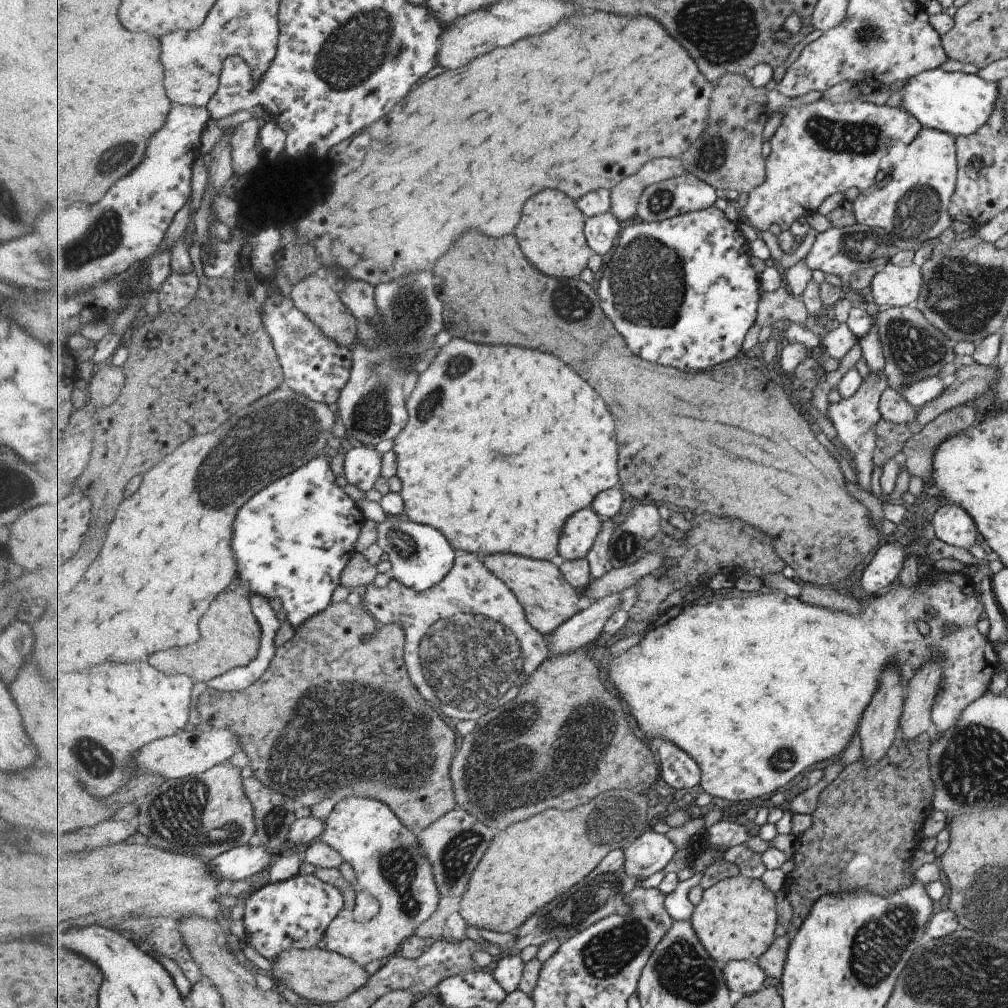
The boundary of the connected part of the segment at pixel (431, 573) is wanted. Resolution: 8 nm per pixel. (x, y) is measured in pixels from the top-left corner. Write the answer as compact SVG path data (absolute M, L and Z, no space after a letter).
M388 515L384 521L375 523L375 526L375 542L381 546L381 550L387 552L393 564L393 578L403 586L423 592L442 583L453 570L457 551L438 528L413 522L406 517Z

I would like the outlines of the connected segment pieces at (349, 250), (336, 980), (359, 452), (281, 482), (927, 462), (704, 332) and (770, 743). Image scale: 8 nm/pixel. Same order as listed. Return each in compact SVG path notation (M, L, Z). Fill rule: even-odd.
M593 12L583 18L569 18L569 22L559 24L559 28L553 28L543 36L525 38L509 48L497 48L497 50L473 60L471 64L467 64L467 68L447 70L445 74L441 74L437 78L421 82L419 88L415 88L415 92L411 96L407 96L407 100L403 100L403 104L399 108L395 108L395 112L391 112L391 116L387 116L387 120L379 120L379 124L373 124L371 128L359 132L359 136L369 136L371 144L389 144L389 146L371 146L369 144L367 154L363 158L359 158L359 156L349 154L349 148L353 146L353 140L357 142L357 136L339 144L339 148L335 148L335 152L331 152L331 162L335 166L335 178L337 178L333 192L329 194L325 204L317 204L313 208L313 212L307 218L303 218L295 228L301 236L309 238L315 244L319 256L323 258L323 266L347 270L347 274L345 274L347 280L349 280L349 272L351 272L355 278L365 280L376 287L383 282L393 282L393 280L403 278L405 272L433 270L437 260L443 258L455 246L455 242L469 230L487 232L487 236L495 236L495 238L513 234L517 224L521 222L525 202L541 190L547 190L547 188L563 190L571 198L577 200L594 190L615 188L622 180L639 172L645 164L656 158L681 159L681 156L687 152L687 148L691 148L691 144L695 144L699 140L699 136L703 136L703 132L707 130L714 86L715 84L703 74L690 52L687 52L687 49L683 48L683 45L671 36L669 30L653 16L621 16L621 14L609 16L607 12ZM595 68L599 68L599 76L607 78L605 94L603 94L603 80L589 78L589 76L595 76Z
M317 947L301 948L301 950L295 948L283 952L279 959L272 963L272 968L268 975L275 984L283 984L283 986L299 995L300 999L319 1000L319 1002L327 1004L351 996L353 992L363 988L372 976L367 972L365 966L357 964L355 960L345 958L345 956L331 952L331 950L326 948Z
M354 443L346 452L343 462L344 478L364 494L375 488L382 477L383 453L374 447Z
M321 455L309 460L305 466L275 480L253 496L237 515L233 545L235 560L239 560L240 588L261 594L269 600L279 598L286 611L286 620L299 630L307 620L324 611L331 604L335 590L341 585L341 574L349 560L357 553L357 540L365 526L363 510L339 486L331 466L331 457Z
M969 404L957 405L927 422L925 426L911 434L903 444L900 456L910 476L917 476L925 482L931 480L931 456L939 442L947 436L959 434L971 428L975 422L975 412Z
M714 206L679 214L663 222L636 219L625 224L598 282L598 295L603 310L631 352L665 366L709 370L735 359L742 351L745 336L757 320L757 306L763 291L761 274L751 264L749 240L738 225Z
M933 571L922 582L925 584L925 590L917 590L916 585L911 586L911 588L903 588L903 586L898 585L883 595L864 600L861 612L855 614L855 616L851 616L847 612L835 612L835 610L805 604L799 597L791 597L783 594L783 592L768 591L767 589L766 593L760 594L758 592L756 596L746 598L743 596L740 598L719 598L703 605L695 602L675 605L646 628L641 642L629 648L625 653L619 652L616 655L609 669L609 680L611 684L615 684L621 690L621 694L629 702L637 722L641 724L641 734L647 734L645 738L649 742L657 740L657 738L671 740L675 746L683 748L687 754L691 754L691 758L697 760L697 764L701 766L702 788L715 800L725 798L730 804L733 804L734 802L753 802L757 798L766 798L777 790L784 791L785 786L789 786L805 770L815 768L817 766L815 762L826 763L831 762L831 758L839 758L839 752L849 744L851 736L855 734L855 730L858 730L863 711L869 706L871 696L877 690L879 674L881 674L883 666L887 666L887 664L895 666L895 670L900 672L901 666L907 662L909 668L915 672L927 660L943 656L941 680L939 680L939 686L935 691L932 711L930 712L930 719L933 724L931 735L934 735L935 738L939 738L947 728L951 728L955 724L955 720L959 718L959 714L963 712L963 708L967 704L971 704L985 690L988 690L987 685L991 676L998 672L999 661L992 642L976 629L979 615L984 611L981 601L977 600L975 594L973 594L973 583L964 578L961 573L937 574ZM944 624L955 626L955 629L945 632L944 629L948 626L943 626ZM779 752L781 752L781 760L773 760Z

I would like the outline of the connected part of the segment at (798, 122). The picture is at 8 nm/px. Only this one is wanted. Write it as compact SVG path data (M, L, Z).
M875 90L863 92L854 100L831 103L817 99L813 103L801 106L781 108L781 124L770 141L770 154L767 157L767 178L762 185L753 188L744 206L747 220L751 222L757 233L769 230L771 226L779 226L789 230L791 224L803 216L819 212L831 196L837 192L851 192L851 188L865 191L881 184L883 176L879 170L879 159L885 156L892 144L909 144L922 126L914 116L901 107L885 106L881 98L877 98Z

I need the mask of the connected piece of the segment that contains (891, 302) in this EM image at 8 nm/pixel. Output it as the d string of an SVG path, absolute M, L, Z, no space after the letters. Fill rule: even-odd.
M887 263L871 278L869 290L873 304L880 309L915 305L922 288L920 267Z

